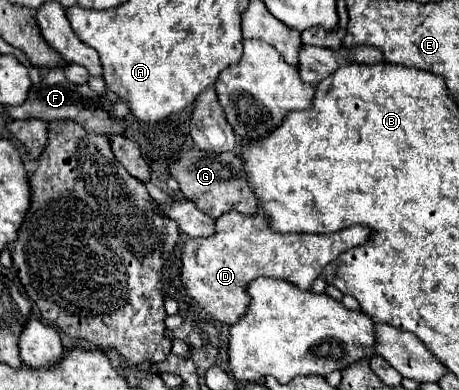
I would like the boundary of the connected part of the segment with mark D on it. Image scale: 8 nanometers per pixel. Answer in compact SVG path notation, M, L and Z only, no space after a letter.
M235 211L215 219L215 231L209 239L189 237L181 249L181 283L189 297L213 319L233 325L247 309L245 287L255 277L273 277L291 281L299 289L309 289L321 269L339 257L339 253L365 243L369 229L353 225L327 235L309 233L275 233L263 215L241 215Z

